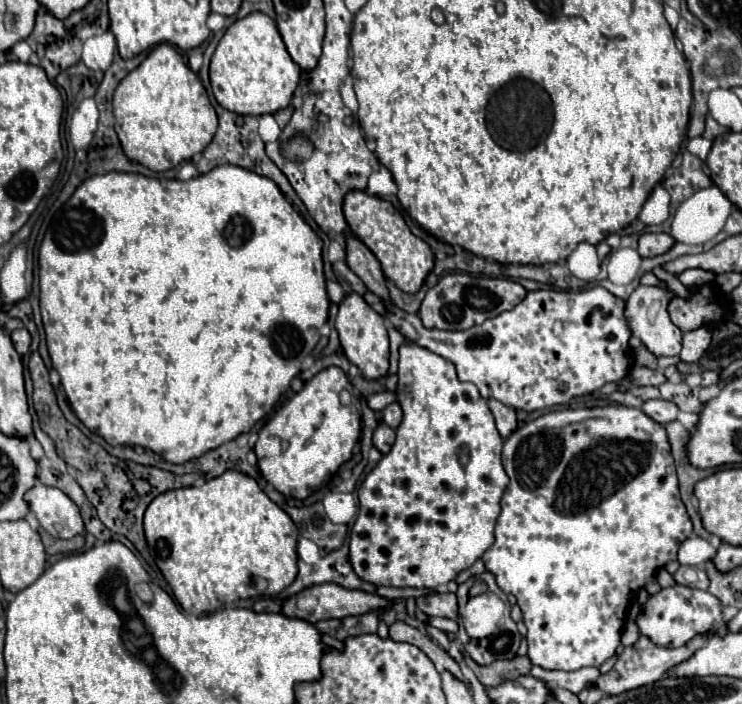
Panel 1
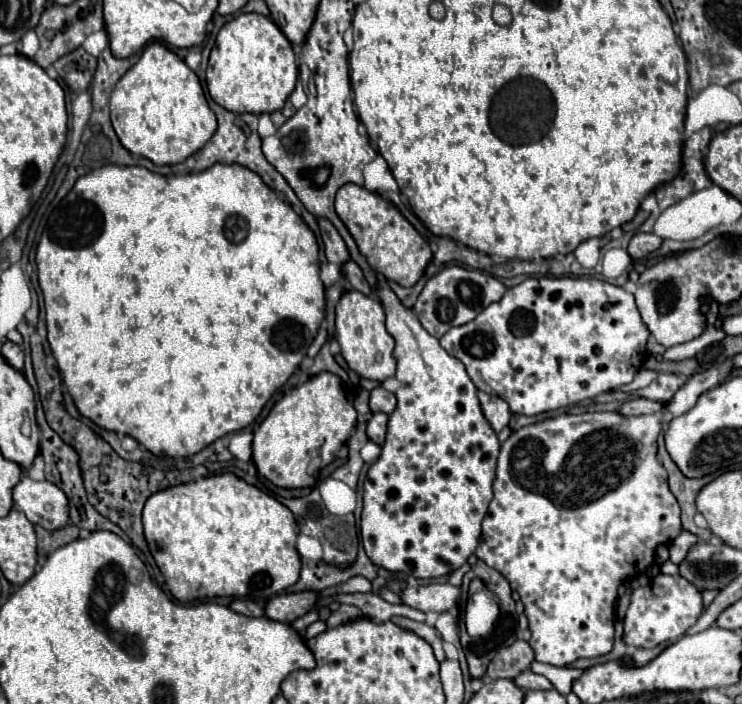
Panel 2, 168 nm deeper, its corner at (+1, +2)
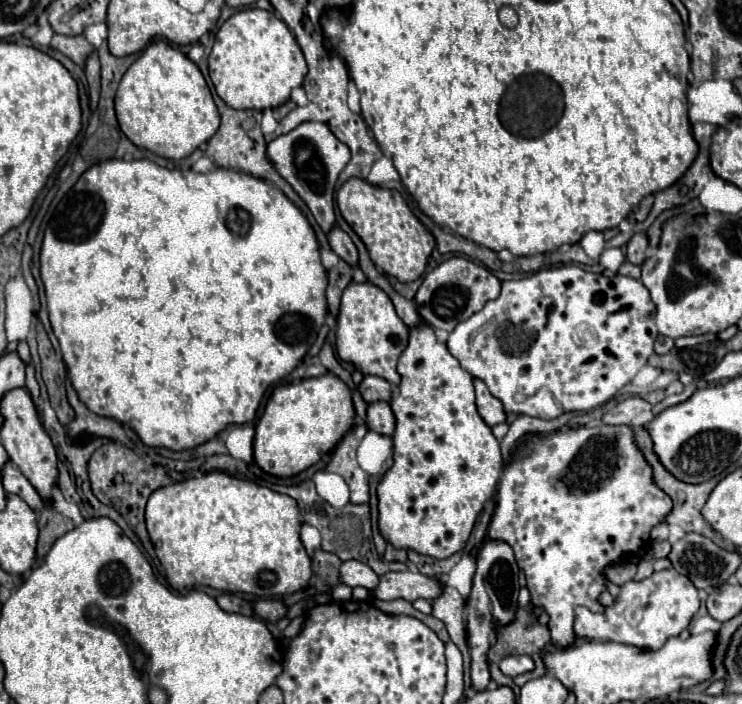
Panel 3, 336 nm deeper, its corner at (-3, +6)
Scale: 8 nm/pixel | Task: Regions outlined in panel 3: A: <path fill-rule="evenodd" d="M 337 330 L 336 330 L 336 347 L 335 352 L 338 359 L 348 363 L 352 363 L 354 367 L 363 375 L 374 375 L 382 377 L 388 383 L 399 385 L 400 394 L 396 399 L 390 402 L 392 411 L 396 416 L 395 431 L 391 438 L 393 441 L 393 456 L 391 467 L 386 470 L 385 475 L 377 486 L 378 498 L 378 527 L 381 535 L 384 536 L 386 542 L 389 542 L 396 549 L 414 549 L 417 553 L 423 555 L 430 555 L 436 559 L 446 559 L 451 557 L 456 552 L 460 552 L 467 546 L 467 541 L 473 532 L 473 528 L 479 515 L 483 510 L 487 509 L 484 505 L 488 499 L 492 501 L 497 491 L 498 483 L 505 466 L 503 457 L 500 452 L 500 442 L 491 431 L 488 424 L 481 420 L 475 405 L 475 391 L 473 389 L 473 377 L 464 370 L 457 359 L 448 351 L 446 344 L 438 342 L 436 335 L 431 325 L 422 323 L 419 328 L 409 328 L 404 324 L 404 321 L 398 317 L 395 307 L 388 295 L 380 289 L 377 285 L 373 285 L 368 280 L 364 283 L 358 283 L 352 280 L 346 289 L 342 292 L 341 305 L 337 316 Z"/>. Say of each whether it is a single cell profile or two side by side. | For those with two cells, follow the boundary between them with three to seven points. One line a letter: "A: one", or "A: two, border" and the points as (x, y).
A: two, border (409, 328), (406, 348), (399, 355), (396, 364), (397, 373), (400, 376), (399, 384)

